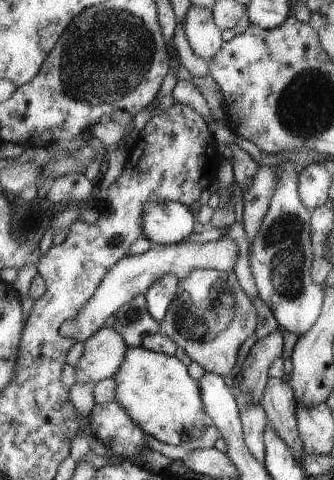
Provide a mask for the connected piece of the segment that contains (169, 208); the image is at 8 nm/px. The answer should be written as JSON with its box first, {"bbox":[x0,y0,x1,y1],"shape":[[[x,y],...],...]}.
{"bbox":[143,202,194,244],"shape":[[[180,202],[147,203],[143,236],[159,244],[177,244],[194,231],[194,215]]]}

